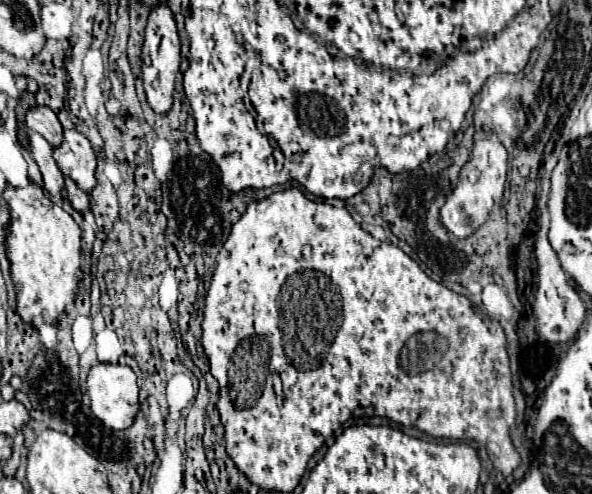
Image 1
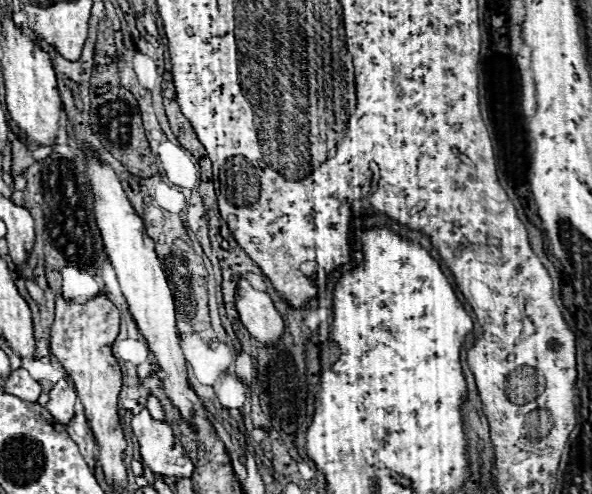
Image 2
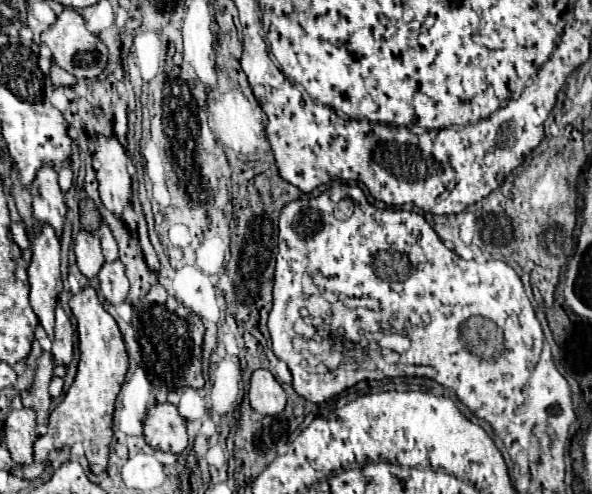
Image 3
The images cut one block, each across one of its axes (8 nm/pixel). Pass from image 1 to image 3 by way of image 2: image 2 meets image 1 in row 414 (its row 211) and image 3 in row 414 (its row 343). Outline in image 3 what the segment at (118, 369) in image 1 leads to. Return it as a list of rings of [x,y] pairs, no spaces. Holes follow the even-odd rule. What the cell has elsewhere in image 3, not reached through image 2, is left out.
[[[170,402],[154,404],[144,420],[144,438],[152,448],[180,454],[188,446],[186,422]]]

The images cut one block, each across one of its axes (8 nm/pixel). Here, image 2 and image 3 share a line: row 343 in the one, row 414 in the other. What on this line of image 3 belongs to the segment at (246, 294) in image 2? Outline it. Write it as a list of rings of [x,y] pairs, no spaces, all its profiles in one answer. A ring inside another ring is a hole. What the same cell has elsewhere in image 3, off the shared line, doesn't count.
[[[256,370],[250,380],[248,400],[254,412],[262,416],[278,416],[286,406],[286,394],[268,370]]]

